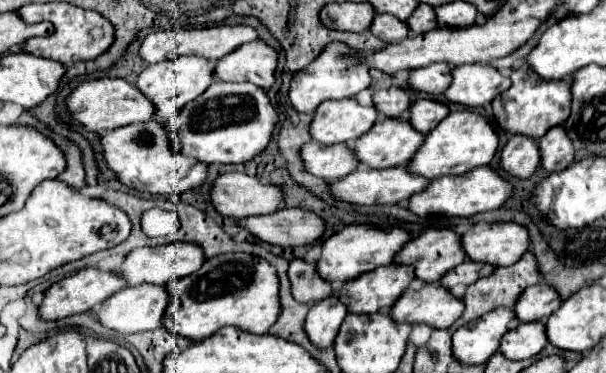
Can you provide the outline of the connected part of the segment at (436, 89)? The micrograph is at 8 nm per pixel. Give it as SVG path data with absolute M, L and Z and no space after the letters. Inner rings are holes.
M430 64L426 68L410 70L408 84L414 92L438 96L438 94L442 94L442 90L446 90L446 86L450 86L450 66Z

